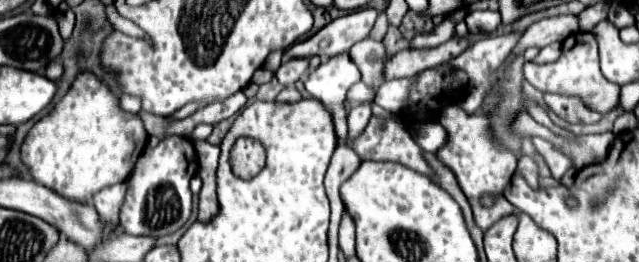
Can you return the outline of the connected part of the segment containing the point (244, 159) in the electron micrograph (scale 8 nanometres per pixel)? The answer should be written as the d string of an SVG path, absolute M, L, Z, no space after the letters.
M240 137L230 149L230 165L233 173L242 179L252 179L264 167L264 147L248 137Z

